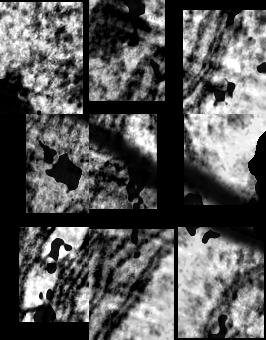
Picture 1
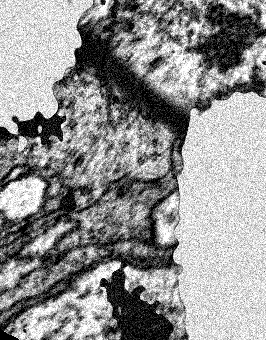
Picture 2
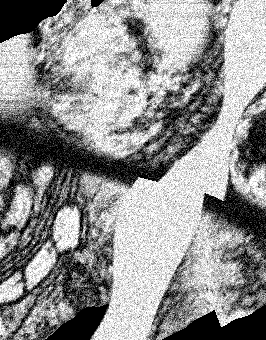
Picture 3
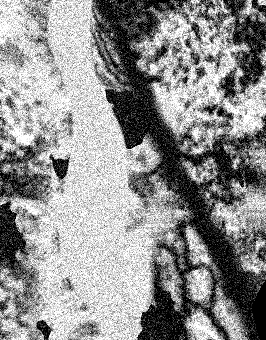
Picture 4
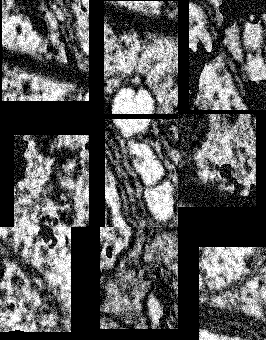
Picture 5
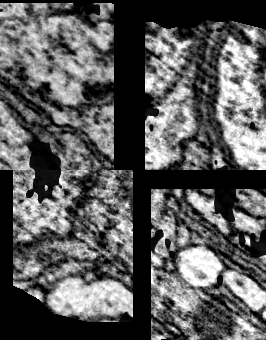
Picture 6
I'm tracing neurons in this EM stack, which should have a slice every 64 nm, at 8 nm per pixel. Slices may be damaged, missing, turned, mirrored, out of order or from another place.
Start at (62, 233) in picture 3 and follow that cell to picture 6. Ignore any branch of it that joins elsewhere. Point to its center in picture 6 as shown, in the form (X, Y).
(197, 265)

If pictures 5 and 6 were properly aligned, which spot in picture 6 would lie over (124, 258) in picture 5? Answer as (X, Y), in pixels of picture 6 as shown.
(162, 161)

